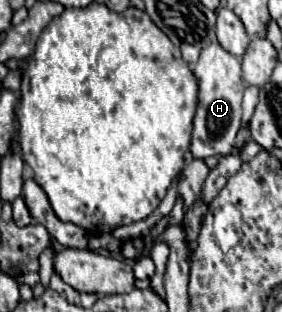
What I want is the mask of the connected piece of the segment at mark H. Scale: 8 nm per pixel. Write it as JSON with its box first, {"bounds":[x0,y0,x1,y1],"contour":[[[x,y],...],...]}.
{"bounds":[191,42,245,158],"contour":[[[213,42],[205,50],[201,50],[193,74],[199,82],[199,104],[193,118],[191,154],[193,158],[225,156],[233,150],[233,142],[241,126],[241,96],[245,90],[245,84],[241,80],[241,62]]]}

